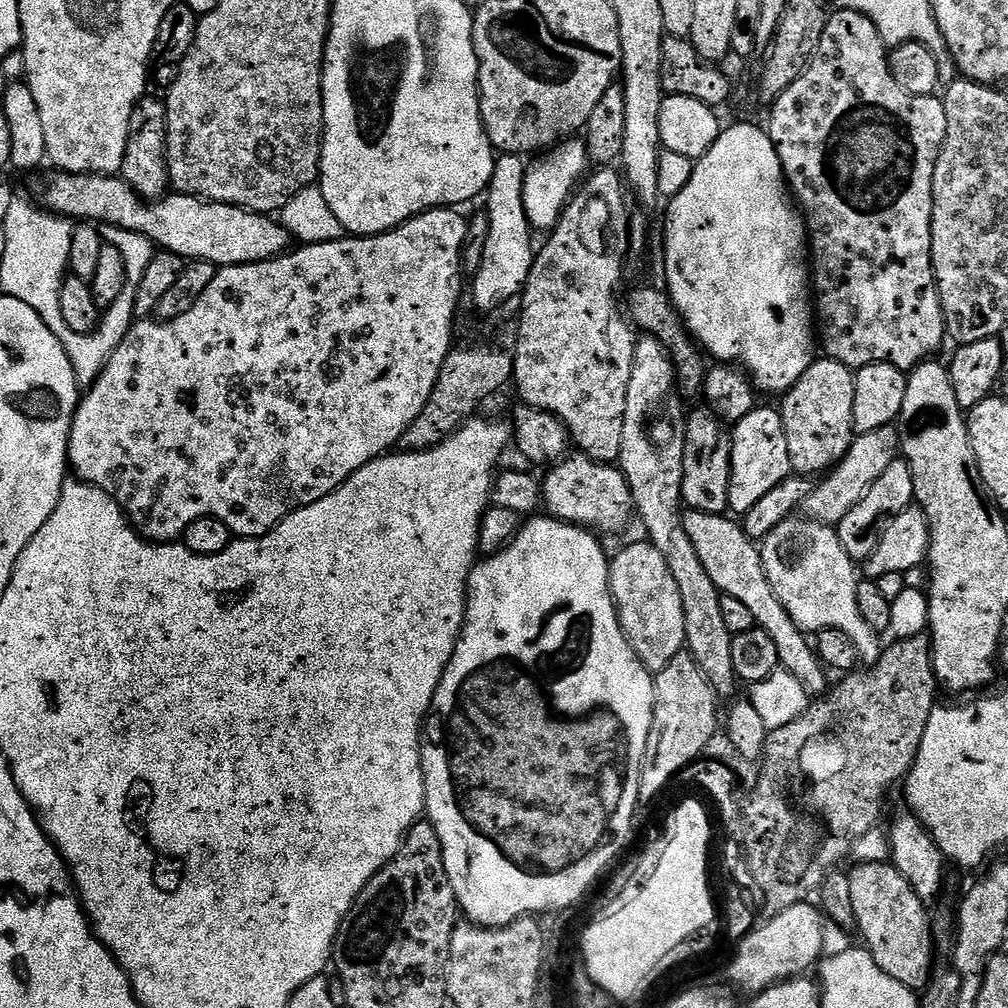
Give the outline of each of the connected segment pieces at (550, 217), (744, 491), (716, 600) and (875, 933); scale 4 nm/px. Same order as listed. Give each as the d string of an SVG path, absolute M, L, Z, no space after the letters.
M565 138L533 160L536 161L533 164L529 163L524 169L522 206L526 210L528 223L533 229L537 233L544 231L547 233L560 221L560 214L564 211L565 204L577 191L582 177L589 171L590 161L583 139L580 138Z
M756 406L752 412L734 424L732 438L732 469L730 470L729 509L734 513L749 512L778 482L793 475L790 466L790 446L786 446L786 430L775 407Z
M644 334L636 341L634 350L634 366L630 370L630 382L626 386L626 410L622 422L622 450L618 467L624 473L626 482L632 491L632 507L635 515L640 516L644 528L648 531L647 543L655 546L658 554L666 558L666 566L670 566L670 574L674 574L674 582L678 582L678 591L682 594L682 610L686 614L686 638L684 643L687 651L698 662L702 674L712 684L717 697L731 697L732 691L738 687L736 671L734 670L734 650L732 635L726 630L722 618L721 592L710 582L710 574L706 574L706 566L698 559L694 545L690 543L690 534L684 529L682 515L682 470L684 469L684 443L686 442L686 407L678 391L676 367L665 348L654 337Z
M863 862L848 872L850 899L854 902L858 932L864 935L863 943L886 974L913 990L927 989L933 975L932 924L928 921L925 901L914 894L914 886L902 878L891 862Z

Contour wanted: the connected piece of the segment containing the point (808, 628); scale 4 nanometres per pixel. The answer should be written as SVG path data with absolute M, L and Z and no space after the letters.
M793 514L790 519L778 522L778 526L774 526L774 530L770 530L770 534L766 534L766 538L759 541L758 547L766 578L774 594L778 594L778 602L782 602L786 614L790 614L792 621L801 630L808 634L819 634L823 628L842 630L842 634L846 634L854 642L865 665L871 666L878 662L882 651L882 636L866 623L866 618L862 618L862 610L858 610L858 564L850 558L850 554L846 554L846 546L842 546L833 525Z

